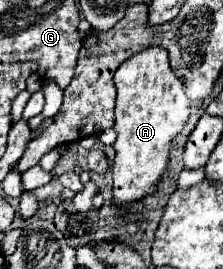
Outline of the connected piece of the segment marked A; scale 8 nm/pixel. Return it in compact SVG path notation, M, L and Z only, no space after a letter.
M146 48L126 60L116 70L114 82L118 90L114 130L118 138L114 142L112 204L116 206L118 216L124 216L130 204L154 194L158 182L166 176L170 144L190 118L190 100L184 94L182 82L170 70L168 54L162 48Z

